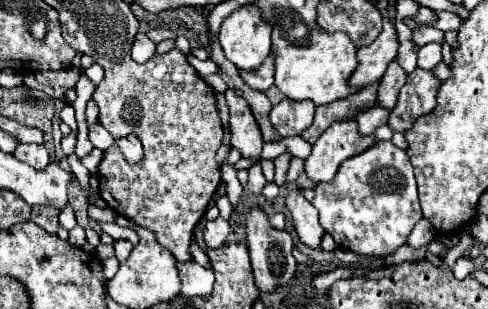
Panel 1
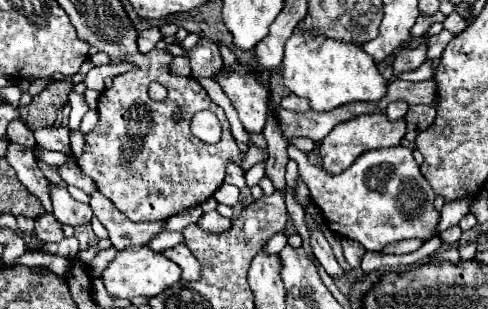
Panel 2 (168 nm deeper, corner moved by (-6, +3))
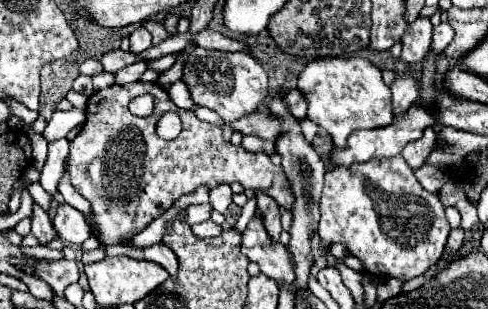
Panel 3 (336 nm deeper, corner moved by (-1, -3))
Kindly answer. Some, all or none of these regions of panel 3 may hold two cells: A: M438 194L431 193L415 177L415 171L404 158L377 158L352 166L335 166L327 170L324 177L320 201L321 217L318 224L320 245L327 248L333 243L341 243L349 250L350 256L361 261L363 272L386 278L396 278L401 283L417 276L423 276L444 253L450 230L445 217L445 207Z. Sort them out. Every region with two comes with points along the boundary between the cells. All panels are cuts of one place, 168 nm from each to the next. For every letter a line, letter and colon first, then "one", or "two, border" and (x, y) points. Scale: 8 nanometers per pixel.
A: one

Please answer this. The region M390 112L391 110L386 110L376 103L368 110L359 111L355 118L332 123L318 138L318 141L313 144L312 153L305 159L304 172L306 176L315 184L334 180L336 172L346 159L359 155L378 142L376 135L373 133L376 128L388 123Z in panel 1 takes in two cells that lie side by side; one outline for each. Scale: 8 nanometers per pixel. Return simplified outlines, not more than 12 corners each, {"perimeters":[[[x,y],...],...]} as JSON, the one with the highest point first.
{"perimeters":[[[375,104],[359,111],[355,120],[363,136],[386,125],[391,110]],[[355,118],[326,128],[305,159],[315,184],[378,142]]]}

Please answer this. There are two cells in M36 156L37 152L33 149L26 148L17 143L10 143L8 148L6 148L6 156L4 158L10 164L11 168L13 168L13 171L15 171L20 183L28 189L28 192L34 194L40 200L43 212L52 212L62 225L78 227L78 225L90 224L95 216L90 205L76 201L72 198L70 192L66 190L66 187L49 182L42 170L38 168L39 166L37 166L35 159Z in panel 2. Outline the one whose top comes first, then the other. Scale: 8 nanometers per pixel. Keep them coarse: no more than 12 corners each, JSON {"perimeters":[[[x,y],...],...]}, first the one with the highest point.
{"perimeters":[[[17,143],[6,148],[20,183],[52,212],[49,180],[36,164],[37,152]],[[49,182],[52,213],[62,225],[93,221],[90,205],[66,187]]]}

